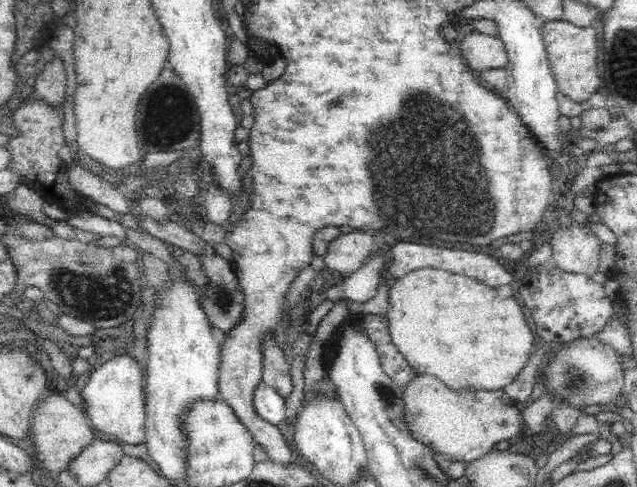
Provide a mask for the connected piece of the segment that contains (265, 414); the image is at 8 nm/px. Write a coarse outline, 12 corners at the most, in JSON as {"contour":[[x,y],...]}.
{"contour":[[258,383],[252,406],[265,422],[285,422],[286,404],[276,388]]}

